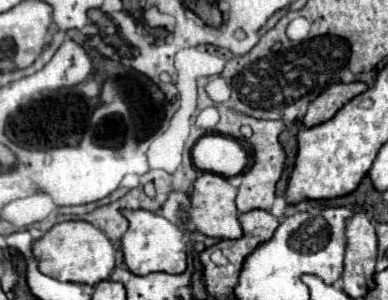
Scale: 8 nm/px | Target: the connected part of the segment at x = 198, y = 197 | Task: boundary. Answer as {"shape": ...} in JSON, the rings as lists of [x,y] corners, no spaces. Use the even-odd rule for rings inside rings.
{"shape":[[[203,172],[203,176],[199,176],[193,182],[193,190],[191,190],[191,196],[189,196],[189,212],[187,212],[189,222],[203,236],[213,236],[213,238],[219,238],[219,240],[241,238],[243,230],[241,230],[239,220],[237,220],[239,212],[235,208],[235,194],[237,194],[237,188],[225,176],[219,176],[219,174],[213,174],[213,172]]]}

